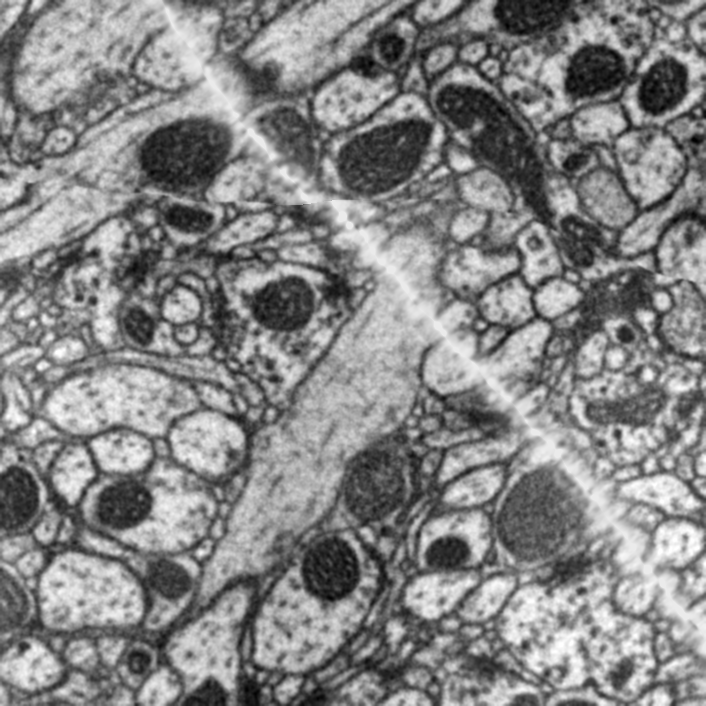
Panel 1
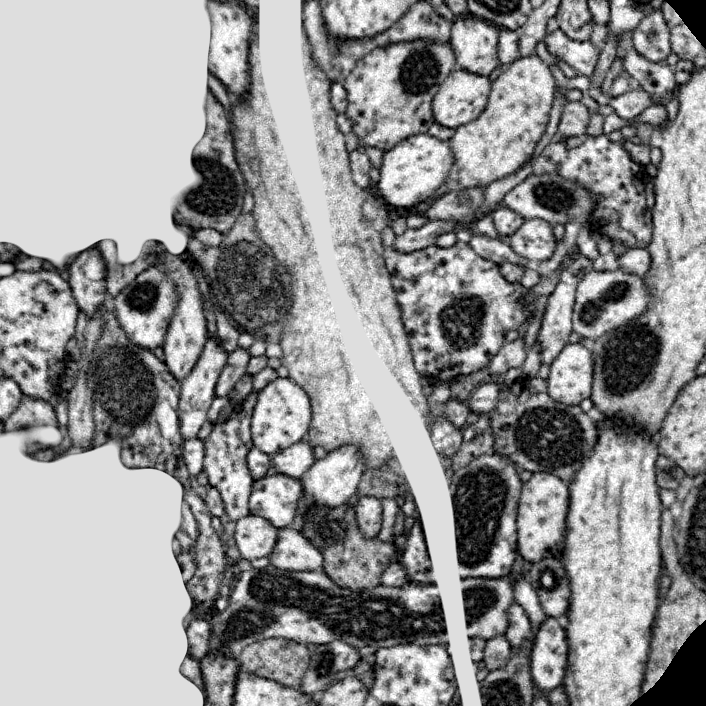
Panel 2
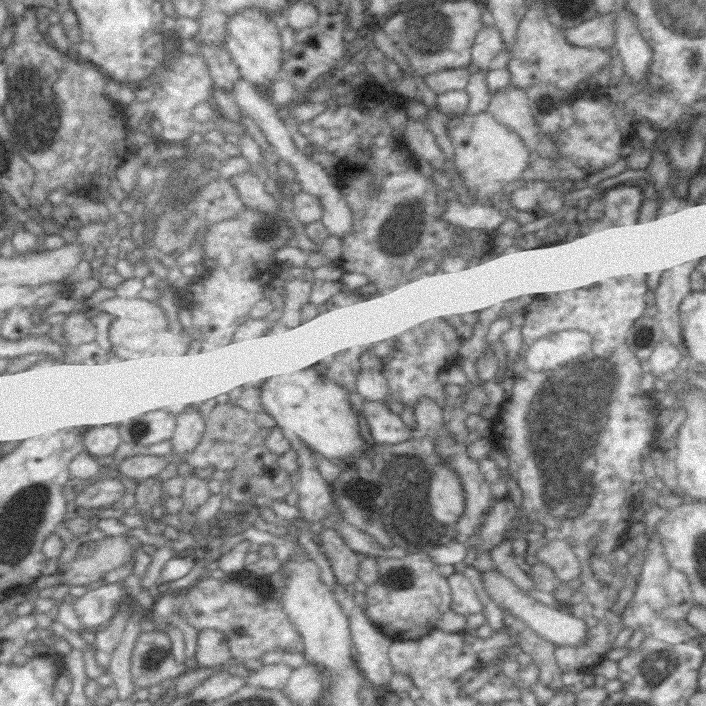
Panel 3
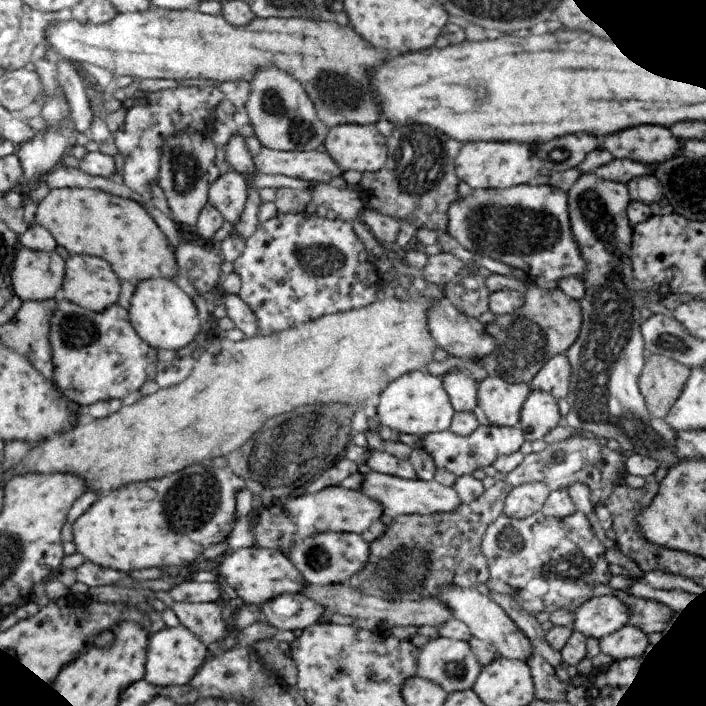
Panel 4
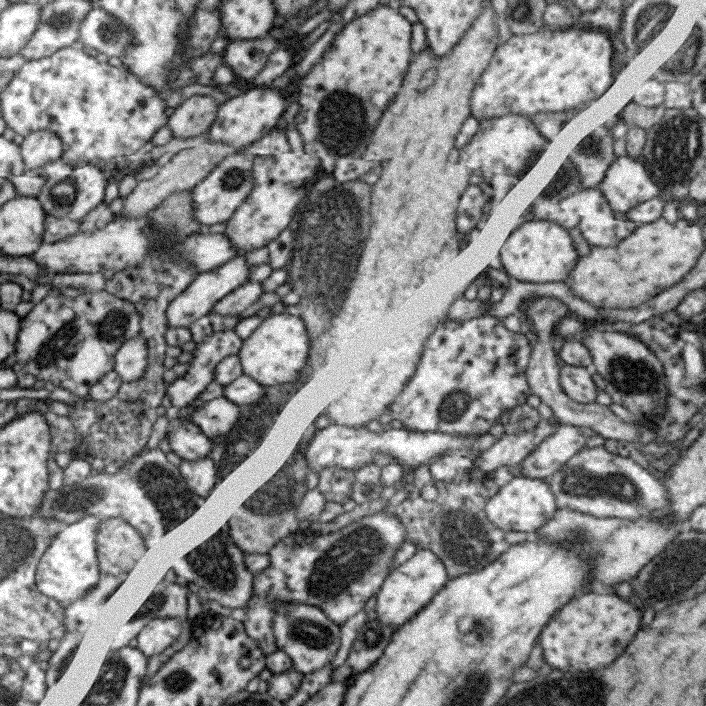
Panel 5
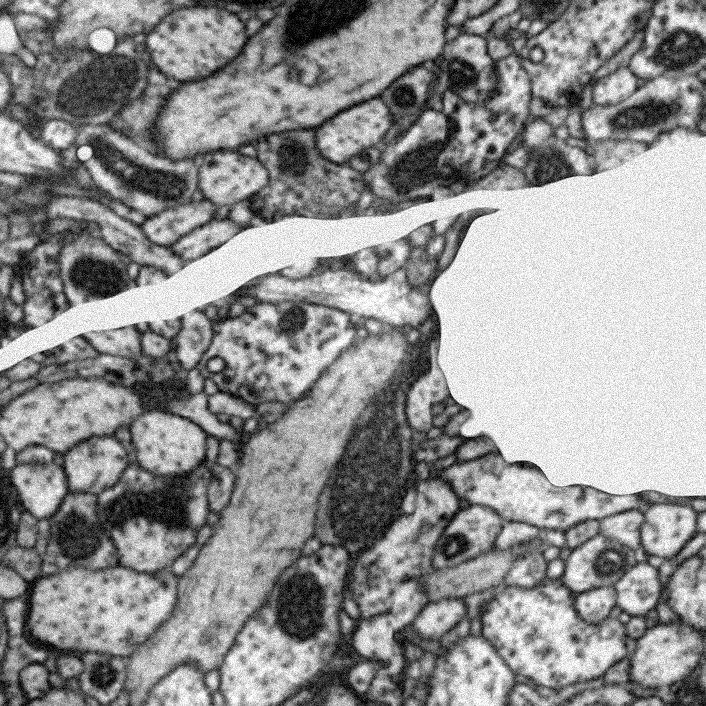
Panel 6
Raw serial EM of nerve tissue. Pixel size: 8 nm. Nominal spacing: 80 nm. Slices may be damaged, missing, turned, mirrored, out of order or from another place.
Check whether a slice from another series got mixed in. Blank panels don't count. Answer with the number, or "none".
3

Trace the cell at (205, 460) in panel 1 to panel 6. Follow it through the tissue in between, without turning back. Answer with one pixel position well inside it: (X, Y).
(166, 444)

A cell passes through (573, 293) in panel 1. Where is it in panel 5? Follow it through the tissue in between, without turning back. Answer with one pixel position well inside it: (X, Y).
(187, 442)

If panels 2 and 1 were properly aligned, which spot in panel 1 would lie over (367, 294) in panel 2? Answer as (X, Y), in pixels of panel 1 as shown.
(324, 394)

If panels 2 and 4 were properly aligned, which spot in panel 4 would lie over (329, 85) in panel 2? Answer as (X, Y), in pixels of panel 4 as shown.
(95, 421)

